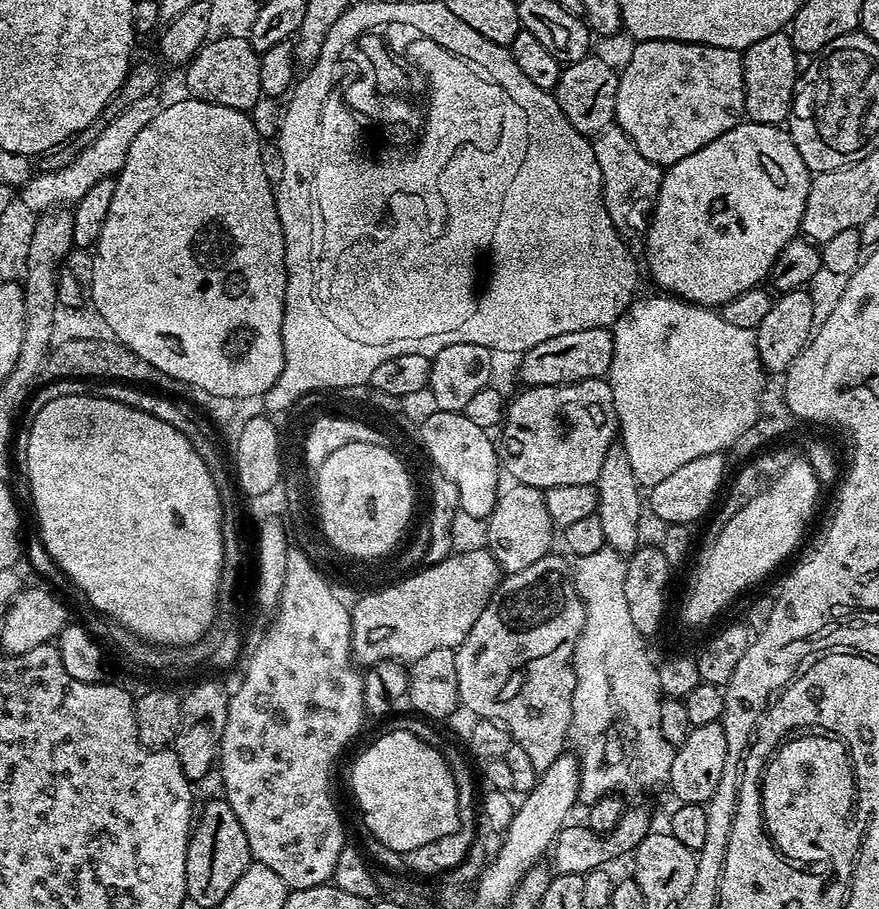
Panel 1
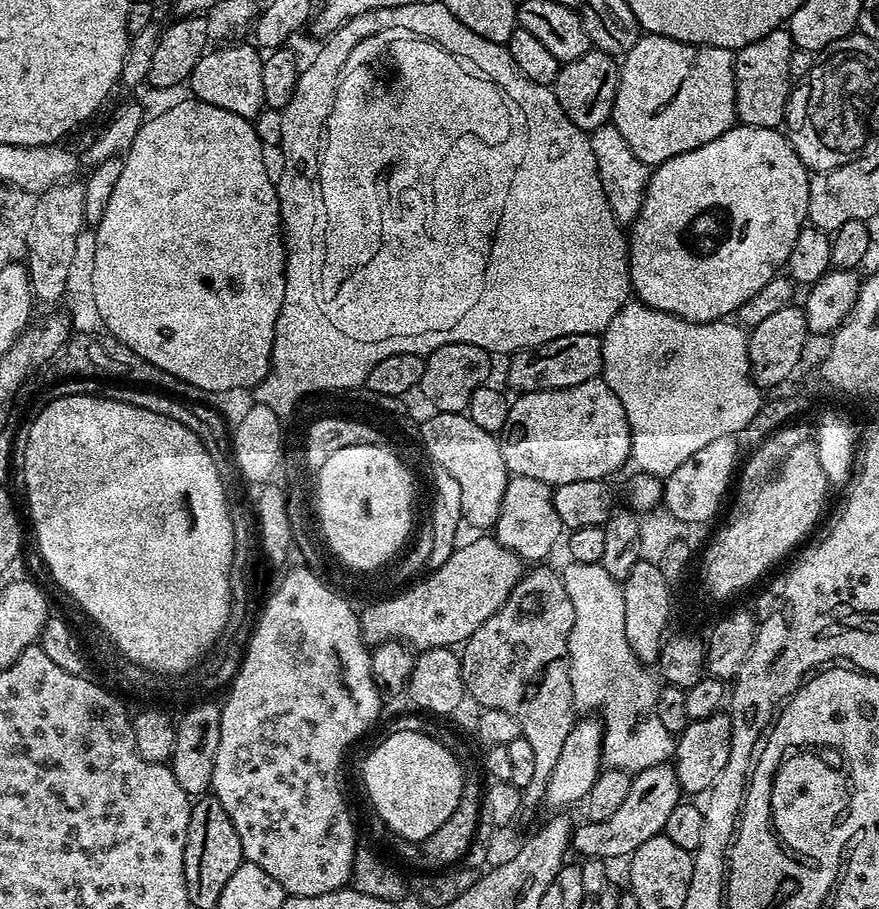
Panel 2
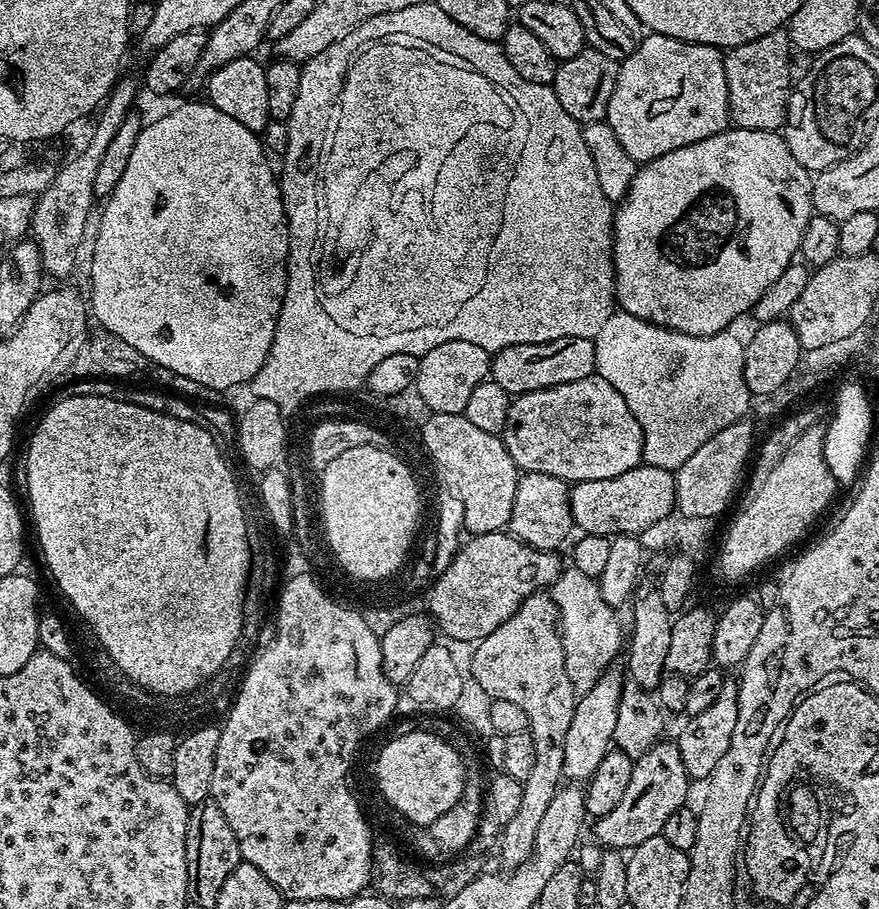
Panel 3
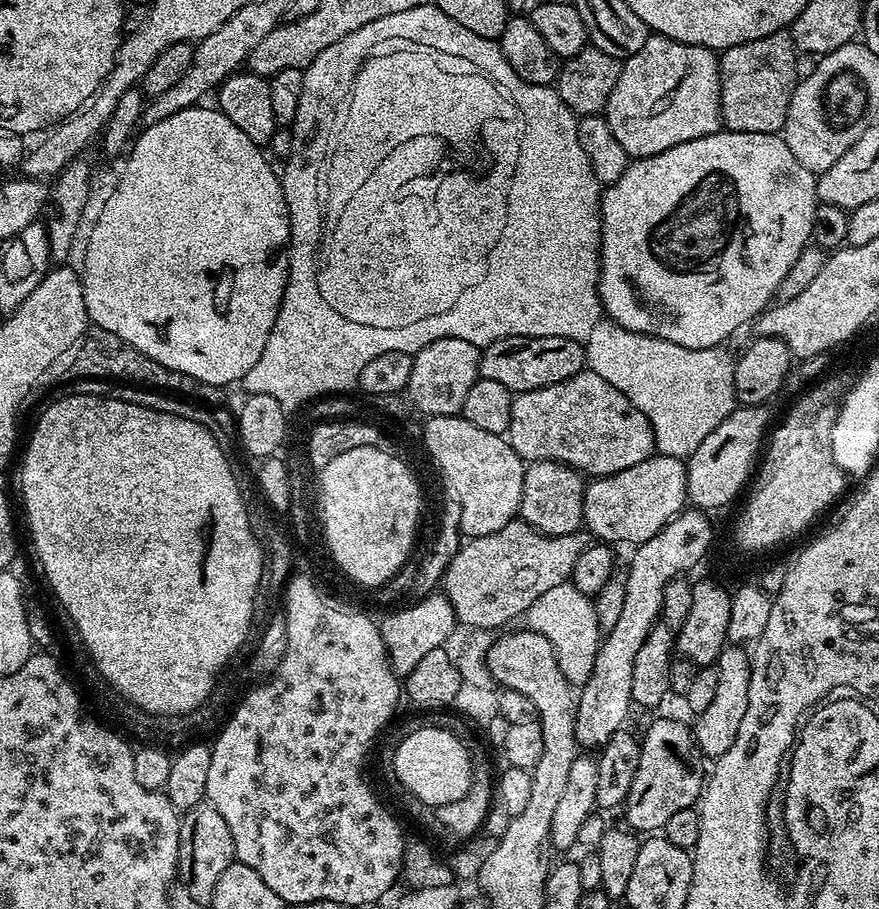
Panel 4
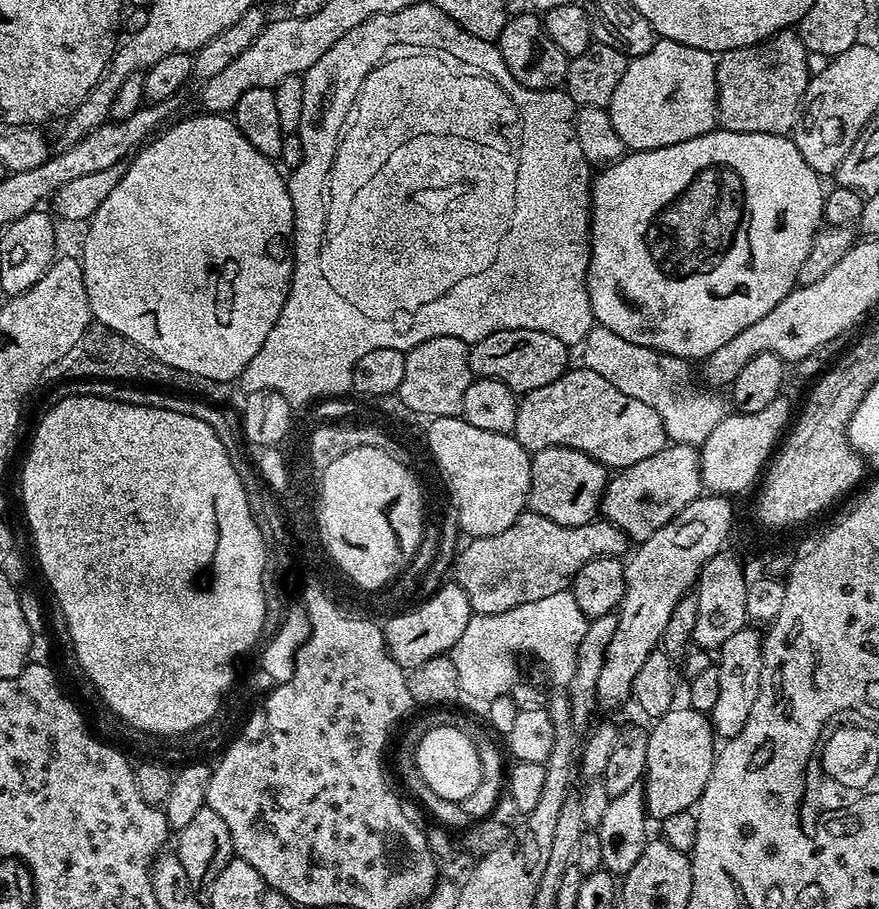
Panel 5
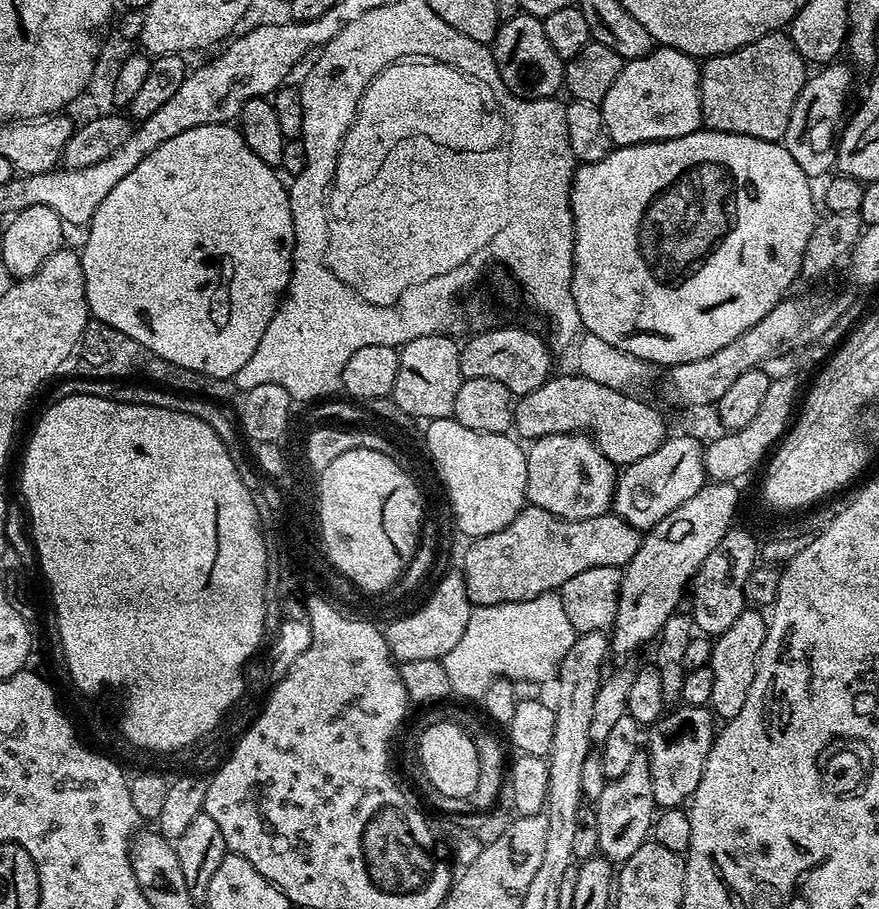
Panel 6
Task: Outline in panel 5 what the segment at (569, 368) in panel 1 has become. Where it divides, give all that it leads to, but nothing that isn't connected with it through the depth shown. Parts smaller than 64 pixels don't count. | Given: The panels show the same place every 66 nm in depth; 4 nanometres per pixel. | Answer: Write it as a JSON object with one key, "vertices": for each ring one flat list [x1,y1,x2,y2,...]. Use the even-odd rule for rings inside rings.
{"vertices":[[498,330,494,334,486,334,478,343,471,345,468,350,468,361,473,377,481,380,497,380,502,382,510,391,523,394,530,390,538,390,541,386,549,385,567,371,569,345,558,341,552,334,538,330]]}

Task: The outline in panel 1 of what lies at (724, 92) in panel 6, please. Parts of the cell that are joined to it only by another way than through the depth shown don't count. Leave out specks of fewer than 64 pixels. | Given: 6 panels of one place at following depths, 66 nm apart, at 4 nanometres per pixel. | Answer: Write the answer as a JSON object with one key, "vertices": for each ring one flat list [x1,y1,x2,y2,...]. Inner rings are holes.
{"vertices":[[787,31,770,34,762,42,754,42,743,49,744,62,744,114,754,124,783,125,792,110,792,98,798,87,798,53]]}

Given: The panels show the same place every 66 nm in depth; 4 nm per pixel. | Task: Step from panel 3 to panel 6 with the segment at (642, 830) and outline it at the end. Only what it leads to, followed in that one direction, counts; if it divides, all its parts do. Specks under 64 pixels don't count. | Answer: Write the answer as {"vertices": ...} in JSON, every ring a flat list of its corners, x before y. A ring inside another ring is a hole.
{"vertices":[[684,704,670,712,653,727,648,746,652,793,657,805,663,809,679,807,691,799,701,781,706,758,716,737,716,718,709,707]]}

